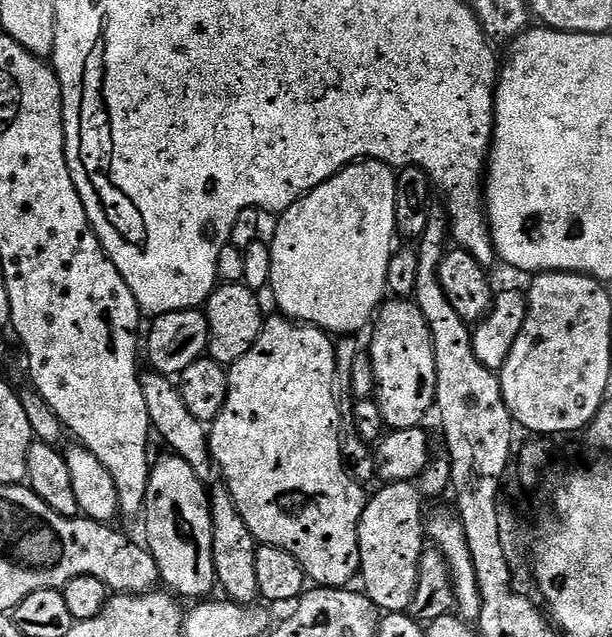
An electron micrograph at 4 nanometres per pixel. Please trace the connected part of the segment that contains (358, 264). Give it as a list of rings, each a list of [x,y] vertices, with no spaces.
[[[355,162],[343,168],[331,180],[323,183],[319,189],[313,190],[301,198],[293,207],[276,219],[277,227],[273,230],[273,247],[269,250],[269,286],[273,289],[273,298],[282,315],[295,322],[320,326],[322,330],[333,336],[357,336],[365,325],[368,327],[374,321],[387,298],[388,265],[395,253],[393,241],[398,241],[397,221],[395,220],[395,200],[397,199],[397,175],[394,167],[382,162]]]

